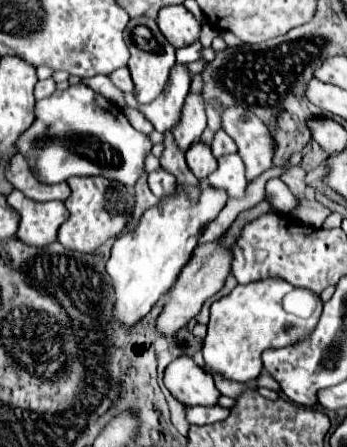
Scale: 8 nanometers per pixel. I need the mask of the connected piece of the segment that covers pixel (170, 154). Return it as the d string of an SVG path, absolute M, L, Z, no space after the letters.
M165 132L163 146L165 146L165 150L163 150L161 158L159 158L161 166L163 166L165 170L173 172L173 174L177 176L177 184L183 184L183 186L187 188L187 192L191 194L191 198L197 200L199 190L201 190L201 188L199 188L199 180L197 180L197 178L193 176L193 172L189 170L189 166L187 166L187 162L185 162L185 156L183 156L183 152L179 150L179 146L175 144L175 138L173 138L171 132Z

